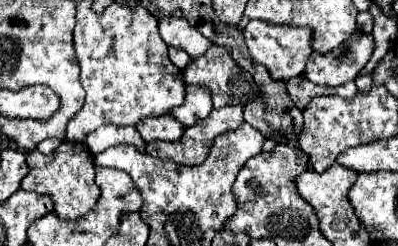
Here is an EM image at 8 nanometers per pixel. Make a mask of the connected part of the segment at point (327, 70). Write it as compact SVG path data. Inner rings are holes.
M355 31L355 37L349 37L343 45L339 45L331 53L311 53L303 75L319 85L337 87L345 81L357 77L357 73L365 67L371 53L375 49L373 37L363 31Z

